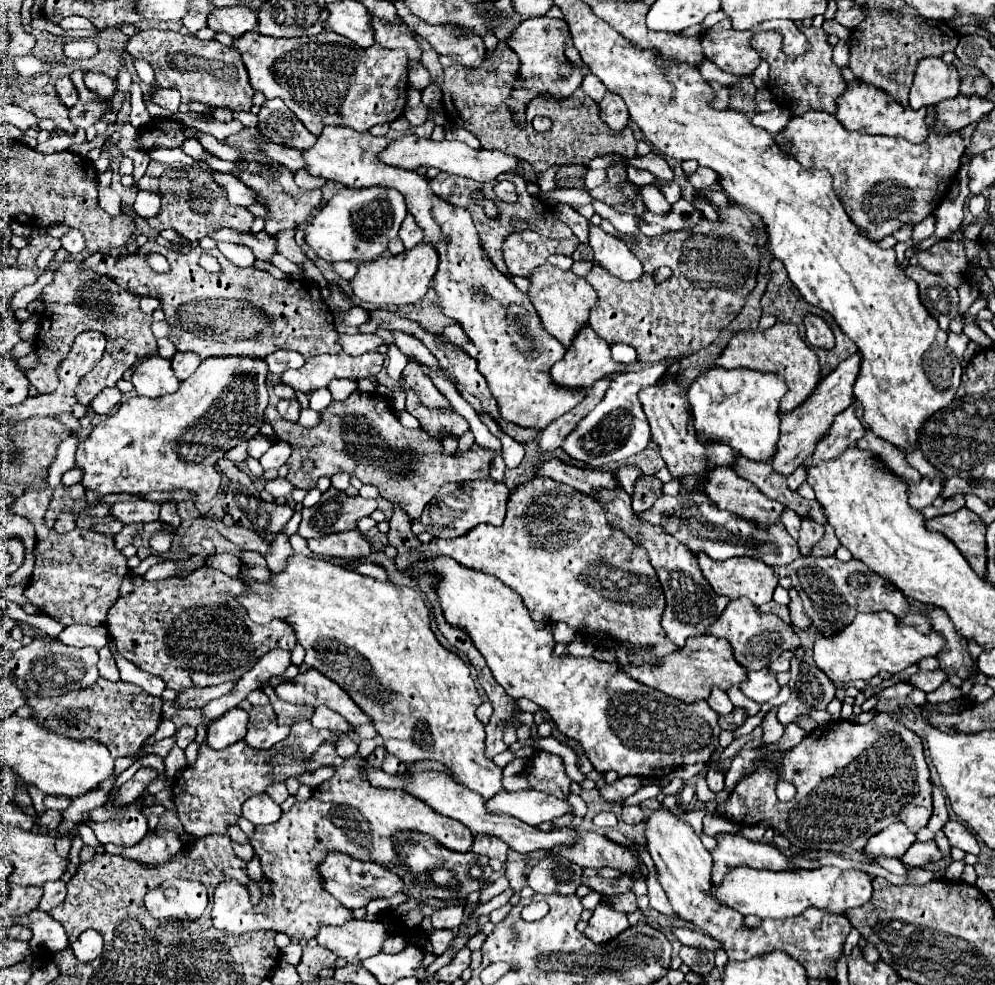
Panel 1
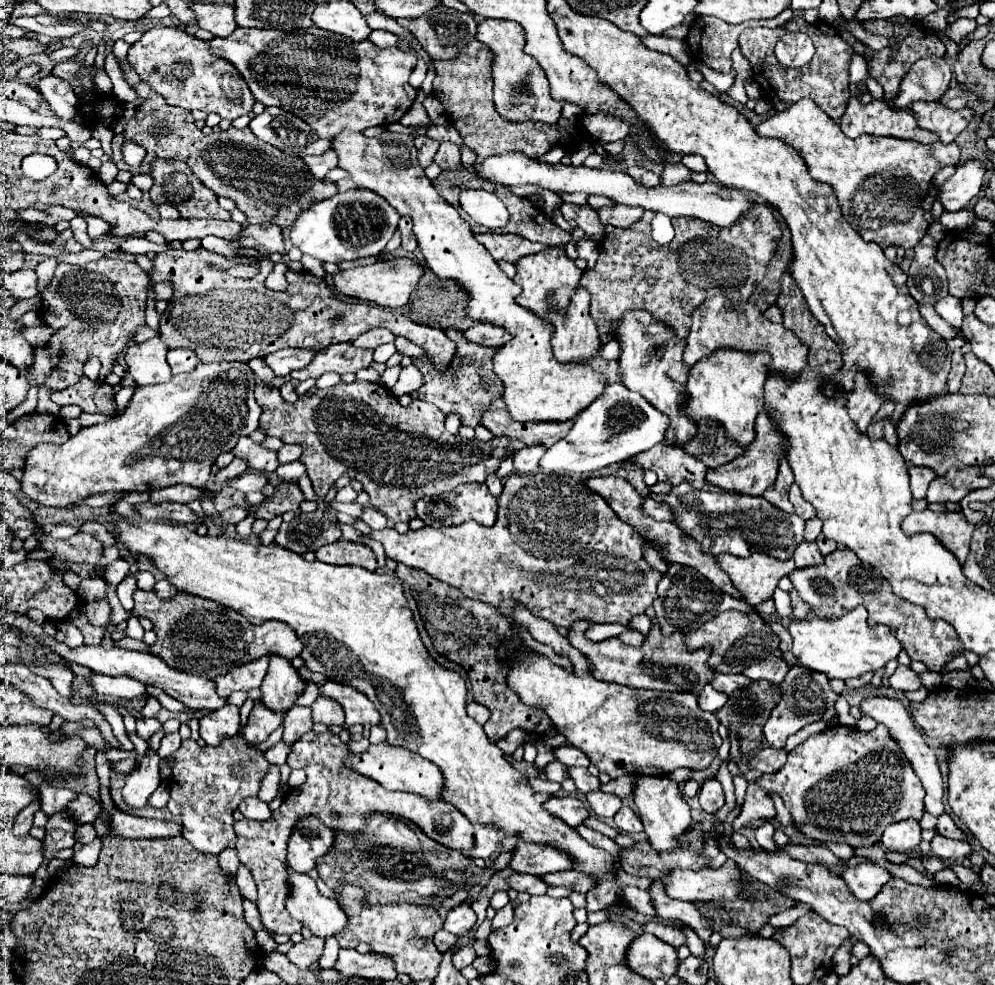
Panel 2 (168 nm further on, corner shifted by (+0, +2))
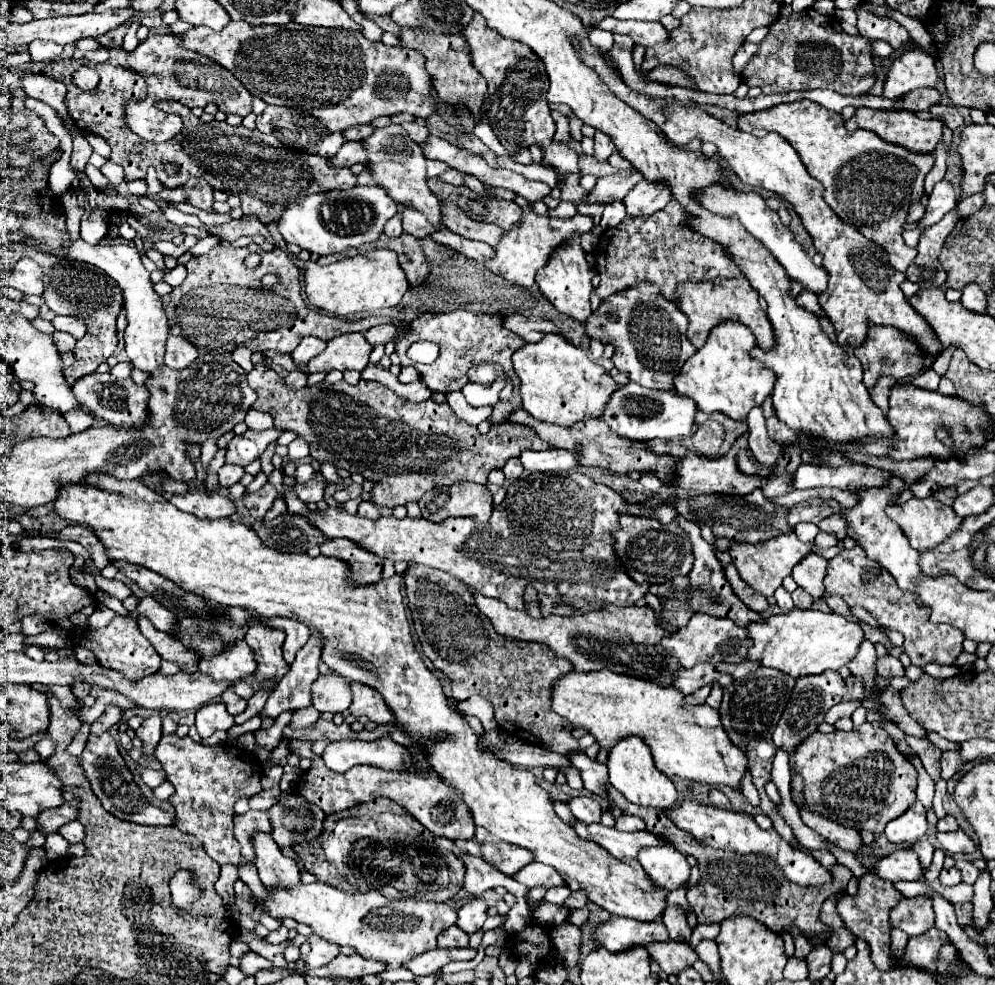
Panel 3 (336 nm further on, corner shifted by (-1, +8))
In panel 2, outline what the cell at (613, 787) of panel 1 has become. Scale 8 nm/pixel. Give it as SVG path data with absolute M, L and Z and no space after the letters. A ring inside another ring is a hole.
M570 767L568 773L570 773L570 777L574 779L578 791L582 791L582 793L590 793L590 791L598 791L598 789L600 789L600 781L598 781L598 777L590 775L586 767Z

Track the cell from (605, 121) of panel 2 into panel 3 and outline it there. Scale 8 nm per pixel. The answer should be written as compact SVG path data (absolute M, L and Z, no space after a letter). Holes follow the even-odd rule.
M597 131L593 139L595 139L595 151L593 151L593 157L595 157L597 161L607 161L607 159L611 157L613 149L615 149L611 137L607 137L605 133L599 133L599 131Z

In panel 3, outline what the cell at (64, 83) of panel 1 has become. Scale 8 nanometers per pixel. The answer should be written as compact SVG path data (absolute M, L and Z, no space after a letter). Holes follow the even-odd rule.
M27 75L19 81L19 87L33 99L39 99L47 105L51 105L57 113L67 113L65 109L65 83L49 79L45 75Z

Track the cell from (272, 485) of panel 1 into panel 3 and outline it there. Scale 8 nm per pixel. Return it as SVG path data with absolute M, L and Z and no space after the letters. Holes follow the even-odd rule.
M225 463L225 465L219 469L219 485L221 485L221 487L229 487L229 485L237 483L237 481L243 477L243 473L245 473L243 467Z

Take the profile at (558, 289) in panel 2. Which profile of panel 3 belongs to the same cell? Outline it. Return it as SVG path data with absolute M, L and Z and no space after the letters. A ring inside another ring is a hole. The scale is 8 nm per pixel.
M517 197L515 203L521 207L523 215L517 227L505 231L505 235L501 237L501 241L495 247L495 257L485 259L485 267L489 271L493 271L495 275L501 275L503 279L523 285L523 287L531 287L535 283L535 273L537 269L547 265L549 253L553 253L565 239L569 239L573 233L587 233L593 227L593 219L585 217L585 215L575 215L571 219L555 219L555 217L539 217L527 199Z

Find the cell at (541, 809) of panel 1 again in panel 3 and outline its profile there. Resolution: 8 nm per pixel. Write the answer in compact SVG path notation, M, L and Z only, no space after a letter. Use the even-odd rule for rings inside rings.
M573 797L569 803L571 813L581 823L599 823L601 821L601 805L591 797Z

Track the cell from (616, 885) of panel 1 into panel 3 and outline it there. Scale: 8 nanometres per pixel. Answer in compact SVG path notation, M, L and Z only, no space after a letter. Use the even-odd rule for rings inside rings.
M535 861L525 865L525 869L519 869L519 873L515 873L513 879L521 881L523 885L529 885L529 887L543 885L543 887L551 889L551 887L565 885L565 881L561 881L561 877L557 875L557 871L553 867L541 865L541 863L535 863Z

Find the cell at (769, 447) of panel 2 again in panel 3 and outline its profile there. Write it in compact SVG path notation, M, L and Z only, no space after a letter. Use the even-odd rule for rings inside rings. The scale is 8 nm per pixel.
M747 435L739 437L735 445L719 459L687 455L677 461L677 481L673 481L673 499L689 499L699 493L715 493L715 495L749 495L753 489L761 487L761 479L755 475L745 475L735 467L735 455L739 449L747 449Z

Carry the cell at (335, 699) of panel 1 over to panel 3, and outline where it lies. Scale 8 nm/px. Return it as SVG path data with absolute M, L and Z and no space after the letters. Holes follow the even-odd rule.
M353 683L351 689L353 689L353 703L351 703L349 711L355 717L365 715L369 721L373 721L377 725L397 723L393 717L393 711L385 705L381 693L377 693L369 685L361 685L361 683Z

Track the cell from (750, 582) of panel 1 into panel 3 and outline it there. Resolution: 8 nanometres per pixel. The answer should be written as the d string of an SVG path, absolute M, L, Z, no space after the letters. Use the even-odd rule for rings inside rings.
M795 531L781 533L781 535L777 535L769 541L761 541L761 543L735 543L731 549L731 557L733 557L733 563L735 563L741 579L765 597L771 597L775 593L775 589L781 587L781 581L787 575L791 575L793 567L799 565L807 553L811 553L811 545L799 541Z

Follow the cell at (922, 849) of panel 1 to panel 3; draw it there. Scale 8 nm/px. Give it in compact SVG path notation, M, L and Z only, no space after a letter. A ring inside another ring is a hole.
M953 831L953 833L937 833L937 841L945 849L947 855L971 855L975 853L975 843L969 839L965 831Z

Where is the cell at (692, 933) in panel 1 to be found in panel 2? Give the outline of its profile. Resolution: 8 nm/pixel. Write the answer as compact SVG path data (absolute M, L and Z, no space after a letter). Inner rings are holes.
M650 921L650 923L644 925L644 931L656 935L658 939L666 941L672 947L680 947L680 945L686 943L684 929L680 929L676 925L670 925L670 923L664 923L664 921Z

